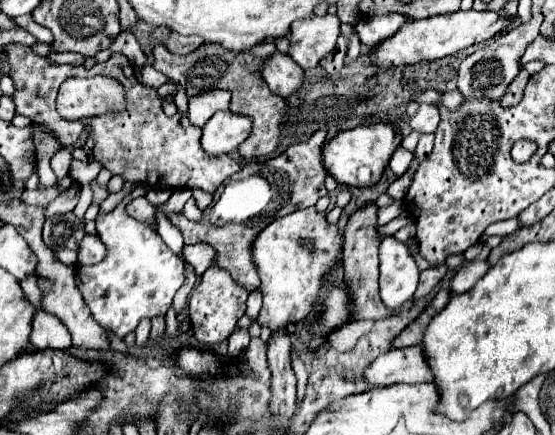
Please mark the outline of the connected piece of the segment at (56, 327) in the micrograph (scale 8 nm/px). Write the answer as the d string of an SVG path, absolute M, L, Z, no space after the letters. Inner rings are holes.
M38 310L34 316L30 342L40 350L44 350L44 348L68 350L72 346L70 332L62 326L60 318L54 318L52 314L48 314L44 310Z

